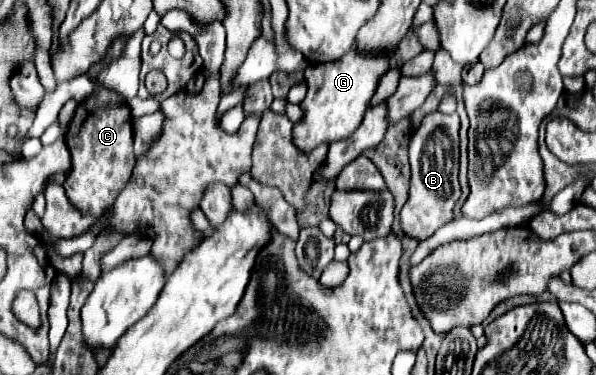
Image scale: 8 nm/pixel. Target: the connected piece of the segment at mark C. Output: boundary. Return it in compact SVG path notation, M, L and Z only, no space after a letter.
M128 36L114 38L106 50L106 56L88 70L88 78L94 84L94 92L82 104L78 104L74 118L70 120L64 136L68 150L72 154L72 170L64 182L64 190L68 200L86 216L100 216L106 212L106 208L114 204L118 192L128 182L136 164L136 158L132 152L132 144L134 144L132 112L126 100L118 92L108 90L96 82L96 76L110 62L122 56L122 50L126 48L128 40L130 40Z

